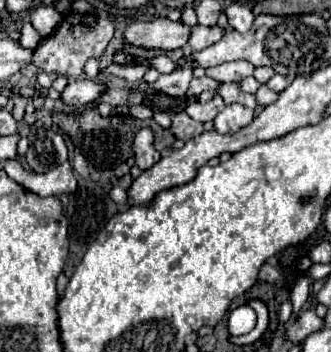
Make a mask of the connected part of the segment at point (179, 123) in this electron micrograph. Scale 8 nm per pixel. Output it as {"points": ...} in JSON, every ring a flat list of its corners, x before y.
{"points":[[185,111,183,113,177,113,173,115,173,123,171,123,171,133,181,139,181,141,187,141,191,137,197,137,203,133,203,123,199,121,193,121]]}

